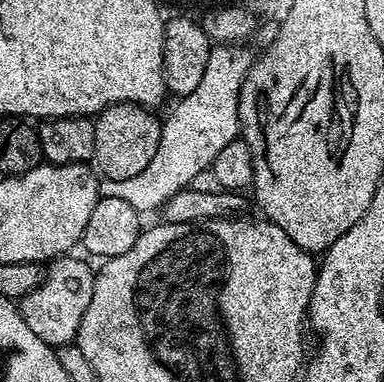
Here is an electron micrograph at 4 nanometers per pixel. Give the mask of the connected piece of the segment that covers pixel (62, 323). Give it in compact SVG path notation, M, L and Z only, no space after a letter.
M68 253L50 260L41 285L37 285L37 289L30 291L17 303L17 310L23 314L23 326L28 327L40 343L47 344L51 349L74 343L81 317L85 317L85 309L89 309L89 300L93 298L95 271L86 263L86 258L74 259L73 256Z

